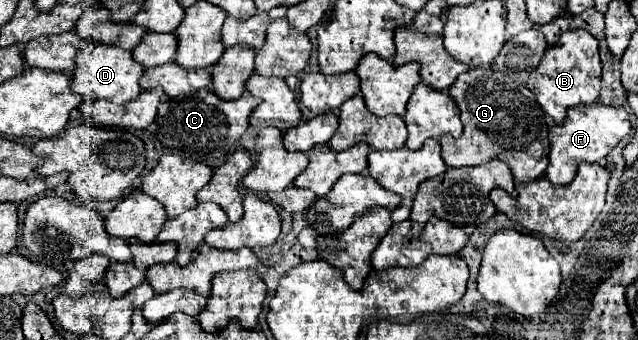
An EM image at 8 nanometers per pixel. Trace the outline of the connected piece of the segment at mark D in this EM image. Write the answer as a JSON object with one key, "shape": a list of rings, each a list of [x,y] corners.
{"shape":[[[96,44],[88,50],[87,45],[80,49],[76,56],[76,68],[72,72],[72,84],[70,90],[84,100],[110,100],[114,104],[126,104],[132,98],[140,94],[138,80],[142,76],[144,68],[134,62],[130,50],[120,50],[118,46],[104,46]]]}

